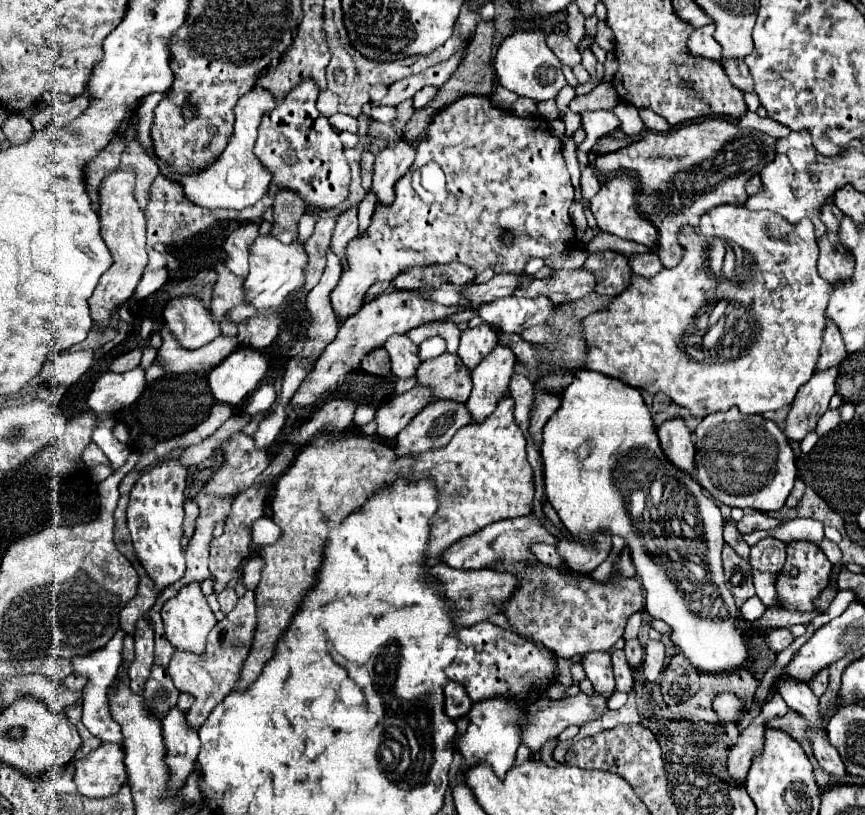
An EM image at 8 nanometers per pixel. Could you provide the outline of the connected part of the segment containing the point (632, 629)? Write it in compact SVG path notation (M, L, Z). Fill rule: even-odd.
M636 612L630 616L624 630L623 638L625 640L637 638L641 624L642 618L640 612Z

